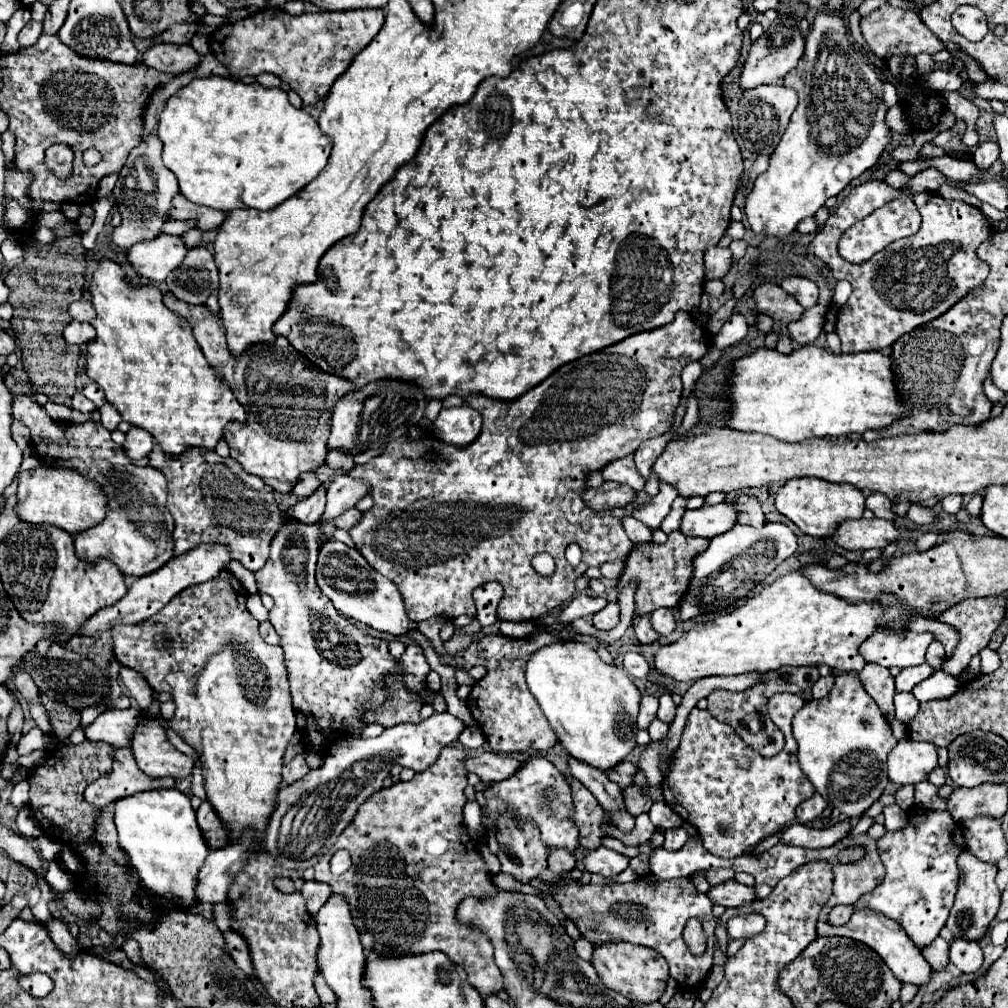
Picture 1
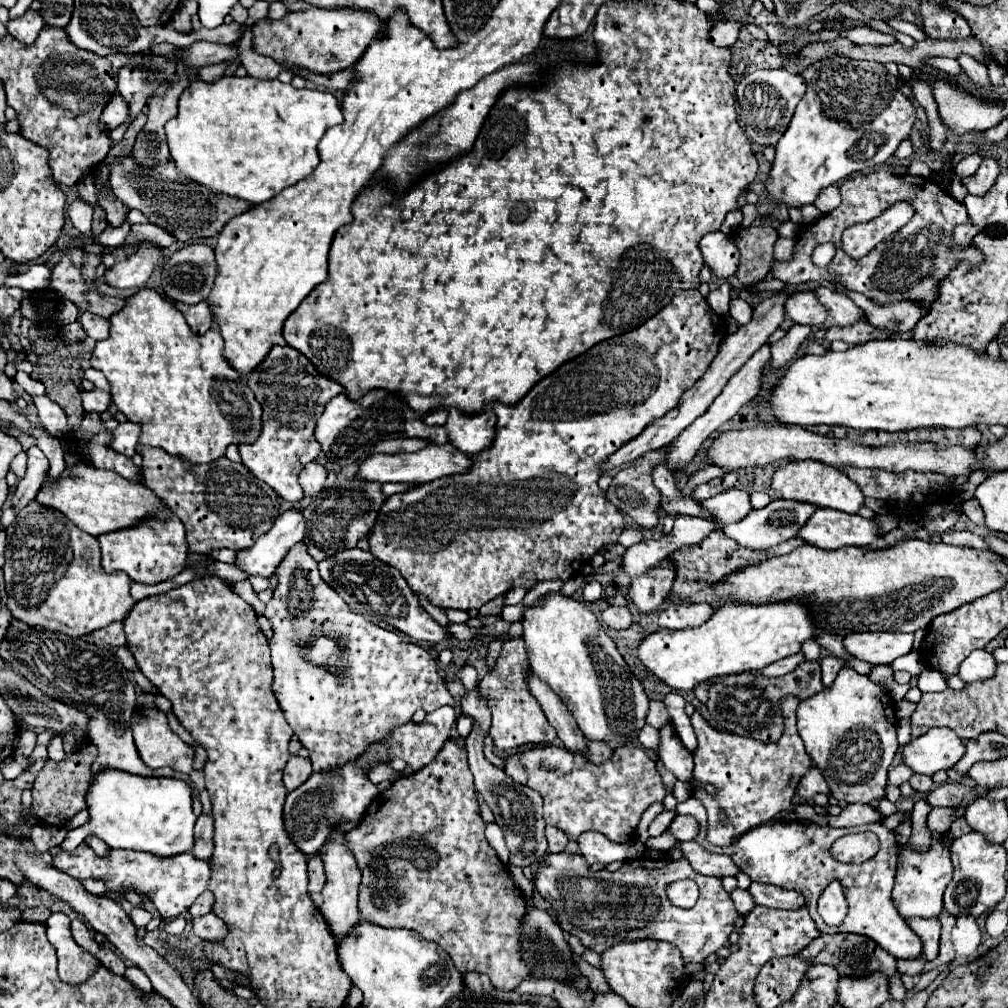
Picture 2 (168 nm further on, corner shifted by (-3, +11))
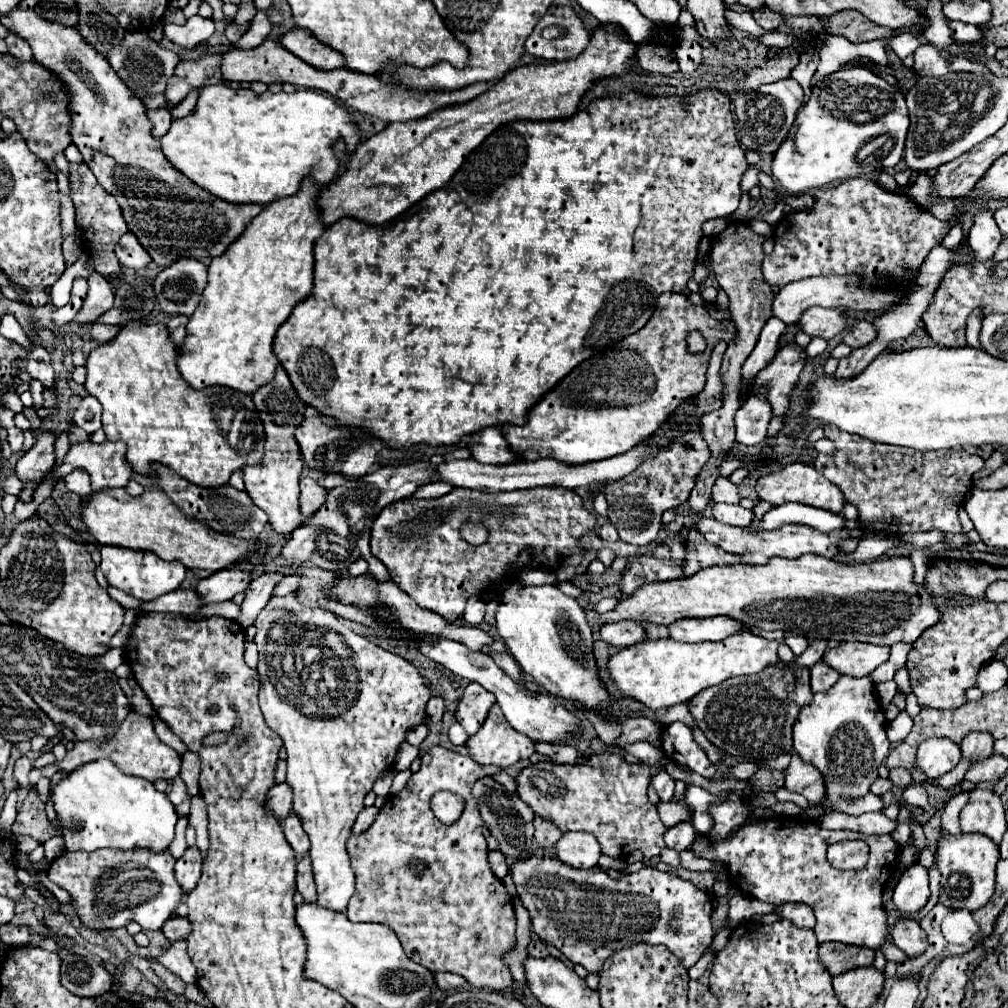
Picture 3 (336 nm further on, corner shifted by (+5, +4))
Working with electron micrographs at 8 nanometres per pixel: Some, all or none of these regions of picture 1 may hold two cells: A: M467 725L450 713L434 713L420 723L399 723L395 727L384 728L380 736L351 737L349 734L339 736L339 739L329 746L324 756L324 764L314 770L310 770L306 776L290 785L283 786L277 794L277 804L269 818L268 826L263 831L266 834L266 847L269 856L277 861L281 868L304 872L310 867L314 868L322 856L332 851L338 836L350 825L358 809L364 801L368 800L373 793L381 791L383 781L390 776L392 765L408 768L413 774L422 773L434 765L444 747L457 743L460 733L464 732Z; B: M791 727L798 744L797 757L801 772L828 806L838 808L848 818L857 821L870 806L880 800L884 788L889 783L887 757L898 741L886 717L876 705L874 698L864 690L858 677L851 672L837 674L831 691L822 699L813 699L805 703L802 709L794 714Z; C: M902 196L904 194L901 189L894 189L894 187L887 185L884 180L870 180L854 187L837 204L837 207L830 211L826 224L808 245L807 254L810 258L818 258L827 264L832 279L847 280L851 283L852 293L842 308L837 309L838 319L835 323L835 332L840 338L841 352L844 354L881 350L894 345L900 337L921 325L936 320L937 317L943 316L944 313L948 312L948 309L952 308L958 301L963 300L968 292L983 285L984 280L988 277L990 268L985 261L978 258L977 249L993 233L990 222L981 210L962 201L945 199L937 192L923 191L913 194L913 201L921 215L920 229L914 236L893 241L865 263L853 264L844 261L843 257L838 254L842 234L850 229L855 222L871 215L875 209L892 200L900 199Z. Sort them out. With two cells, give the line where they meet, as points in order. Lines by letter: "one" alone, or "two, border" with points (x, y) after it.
A: one
B: one
C: one

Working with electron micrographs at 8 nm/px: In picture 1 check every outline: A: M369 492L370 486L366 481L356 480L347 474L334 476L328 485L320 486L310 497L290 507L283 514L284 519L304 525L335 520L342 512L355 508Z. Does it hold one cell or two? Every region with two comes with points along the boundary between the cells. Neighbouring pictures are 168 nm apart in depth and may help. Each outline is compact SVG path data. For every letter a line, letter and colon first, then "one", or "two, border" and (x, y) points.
A: two, border (326, 485), (326, 503), (320, 518), (322, 520)

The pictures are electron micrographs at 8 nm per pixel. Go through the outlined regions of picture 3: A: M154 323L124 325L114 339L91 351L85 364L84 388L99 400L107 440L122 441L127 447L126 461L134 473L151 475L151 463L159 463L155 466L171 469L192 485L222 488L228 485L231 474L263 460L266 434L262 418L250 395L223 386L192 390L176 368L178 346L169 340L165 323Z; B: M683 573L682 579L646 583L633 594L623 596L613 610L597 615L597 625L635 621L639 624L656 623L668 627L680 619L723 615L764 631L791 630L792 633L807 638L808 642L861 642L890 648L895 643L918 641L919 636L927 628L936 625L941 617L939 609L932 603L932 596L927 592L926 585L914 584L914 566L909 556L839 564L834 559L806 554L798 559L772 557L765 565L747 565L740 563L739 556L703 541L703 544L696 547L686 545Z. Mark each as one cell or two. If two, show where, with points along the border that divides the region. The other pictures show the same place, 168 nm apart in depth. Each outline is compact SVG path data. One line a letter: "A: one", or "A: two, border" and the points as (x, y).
A: one
B: two, border (739, 562), (701, 568), (693, 574), (684, 576)

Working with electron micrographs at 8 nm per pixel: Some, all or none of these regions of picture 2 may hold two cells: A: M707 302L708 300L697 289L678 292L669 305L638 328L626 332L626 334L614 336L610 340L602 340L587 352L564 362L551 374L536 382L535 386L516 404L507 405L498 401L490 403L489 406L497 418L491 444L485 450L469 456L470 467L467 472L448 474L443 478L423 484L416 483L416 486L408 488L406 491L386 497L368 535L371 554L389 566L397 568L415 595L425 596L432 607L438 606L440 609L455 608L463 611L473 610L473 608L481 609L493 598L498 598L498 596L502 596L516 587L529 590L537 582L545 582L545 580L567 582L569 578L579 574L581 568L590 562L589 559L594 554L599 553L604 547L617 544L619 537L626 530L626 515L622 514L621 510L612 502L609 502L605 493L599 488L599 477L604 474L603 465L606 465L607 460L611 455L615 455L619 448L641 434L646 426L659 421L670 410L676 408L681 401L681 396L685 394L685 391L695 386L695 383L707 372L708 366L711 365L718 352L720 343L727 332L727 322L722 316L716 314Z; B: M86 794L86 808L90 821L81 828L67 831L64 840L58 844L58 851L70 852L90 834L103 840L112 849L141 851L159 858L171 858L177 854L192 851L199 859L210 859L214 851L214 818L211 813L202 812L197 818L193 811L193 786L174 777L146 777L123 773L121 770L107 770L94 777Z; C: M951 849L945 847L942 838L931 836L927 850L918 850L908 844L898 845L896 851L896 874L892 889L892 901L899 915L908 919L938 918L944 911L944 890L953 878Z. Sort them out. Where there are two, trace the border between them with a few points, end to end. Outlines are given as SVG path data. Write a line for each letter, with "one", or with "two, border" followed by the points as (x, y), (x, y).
A: one
B: two, border (197, 818), (193, 826), (194, 845), (192, 851)
C: one

